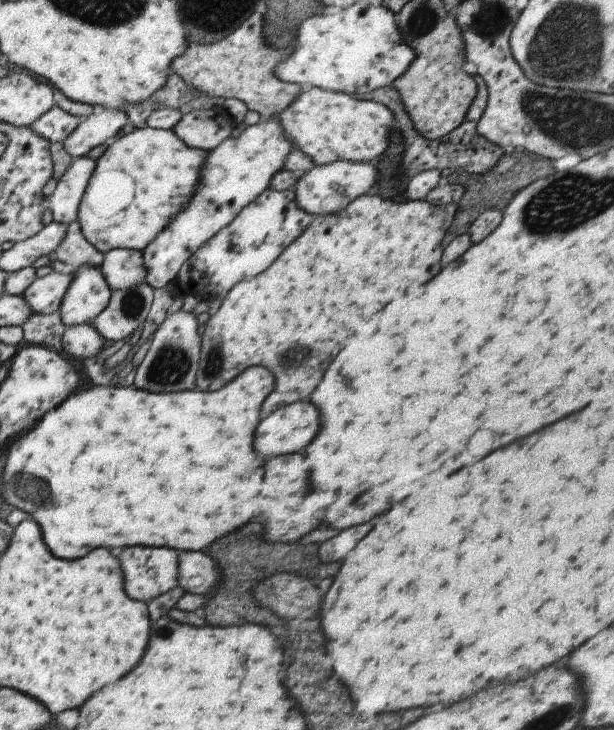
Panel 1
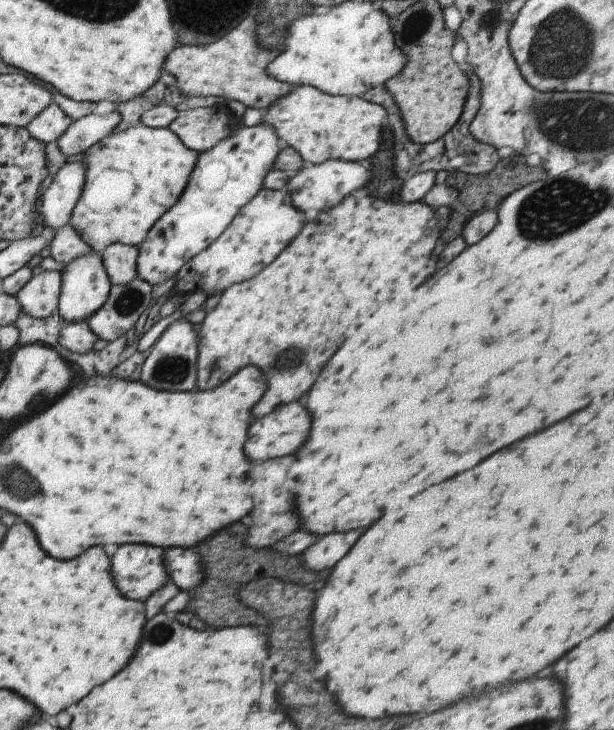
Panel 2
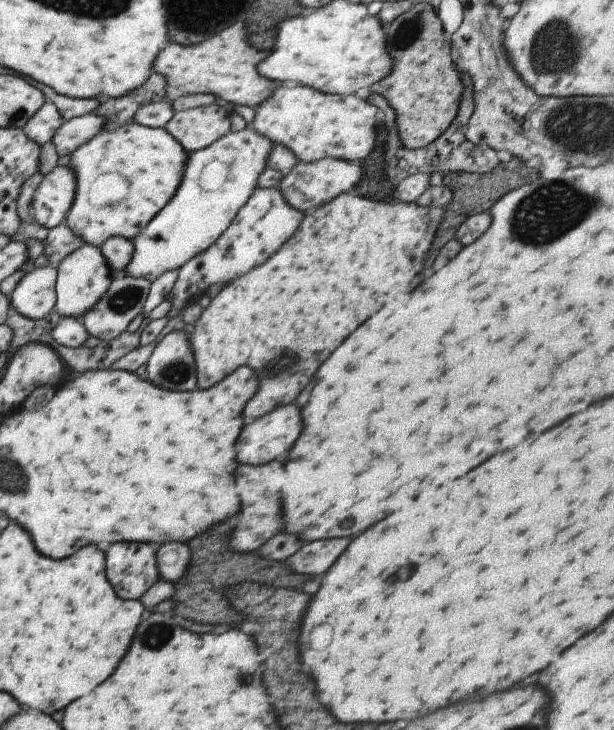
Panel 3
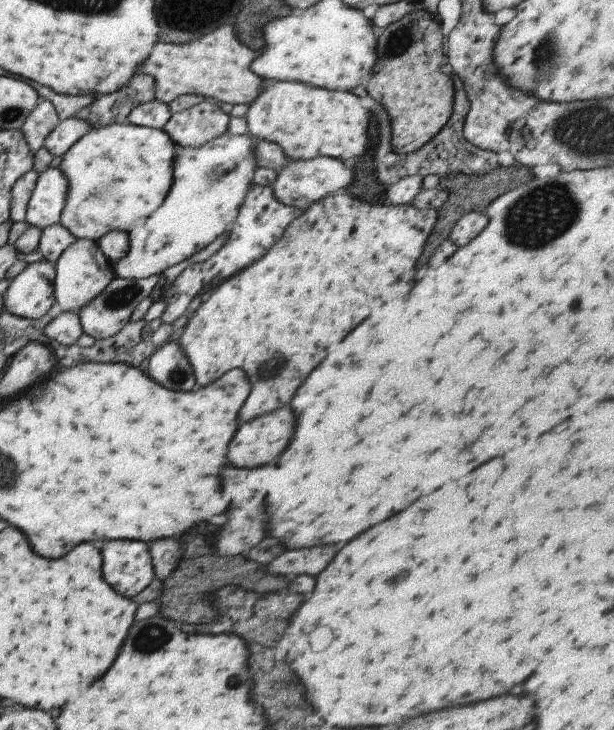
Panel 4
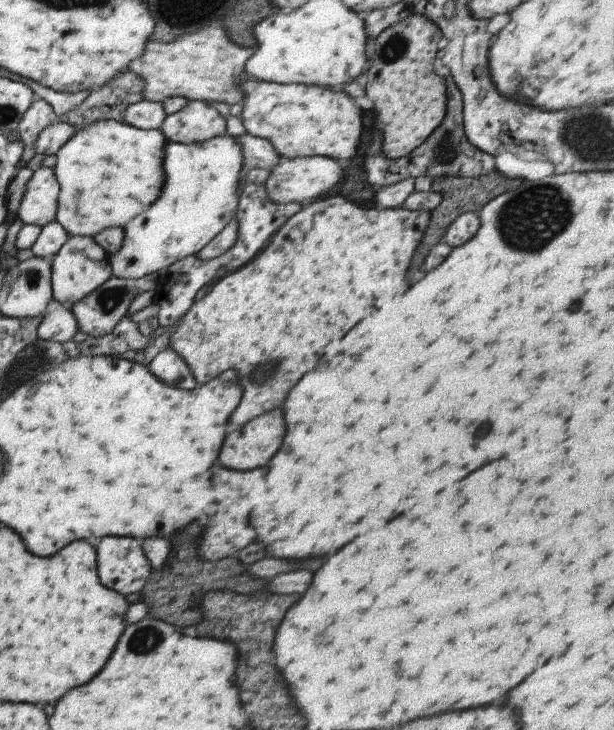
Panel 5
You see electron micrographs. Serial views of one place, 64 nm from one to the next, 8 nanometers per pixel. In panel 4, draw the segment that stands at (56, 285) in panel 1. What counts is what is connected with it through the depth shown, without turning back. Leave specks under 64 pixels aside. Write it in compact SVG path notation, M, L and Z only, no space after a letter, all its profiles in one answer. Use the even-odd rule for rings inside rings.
M45 260L27 264L23 272L15 274L3 292L3 310L7 314L37 320L55 310L53 298L55 266Z

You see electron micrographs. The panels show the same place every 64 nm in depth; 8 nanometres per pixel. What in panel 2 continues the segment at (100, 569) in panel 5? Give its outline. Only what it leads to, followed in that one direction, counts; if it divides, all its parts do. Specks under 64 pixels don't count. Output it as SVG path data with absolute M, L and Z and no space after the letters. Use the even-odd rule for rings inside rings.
M119 546L111 558L111 574L121 596L145 602L151 592L169 582L163 550L153 546Z

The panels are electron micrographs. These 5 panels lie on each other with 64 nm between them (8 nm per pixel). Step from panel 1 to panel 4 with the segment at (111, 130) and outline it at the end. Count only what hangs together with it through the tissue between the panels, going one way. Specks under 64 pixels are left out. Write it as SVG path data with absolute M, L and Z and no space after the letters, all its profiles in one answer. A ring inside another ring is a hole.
M69 118L69 120L61 120L43 140L41 148L45 148L51 156L63 156L83 134L87 134L91 126L81 120L81 118Z

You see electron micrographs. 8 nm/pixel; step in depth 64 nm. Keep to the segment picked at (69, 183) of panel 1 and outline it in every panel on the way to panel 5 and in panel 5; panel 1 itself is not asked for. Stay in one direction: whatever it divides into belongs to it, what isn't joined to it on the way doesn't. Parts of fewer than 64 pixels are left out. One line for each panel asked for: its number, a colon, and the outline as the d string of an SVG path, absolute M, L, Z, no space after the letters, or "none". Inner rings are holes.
2: M69 162L57 170L53 180L49 178L39 194L37 214L41 214L45 228L57 230L69 226L69 216L83 188L85 164Z
3: M57 166L43 176L31 198L31 212L35 224L55 228L65 224L65 214L75 196L75 174L67 166Z
4: M47 168L39 174L25 210L25 222L39 230L59 224L67 196L67 180L59 168Z
5: M39 168L27 182L25 196L17 210L17 218L23 224L45 226L55 222L57 204L59 204L59 180L55 178L53 168Z

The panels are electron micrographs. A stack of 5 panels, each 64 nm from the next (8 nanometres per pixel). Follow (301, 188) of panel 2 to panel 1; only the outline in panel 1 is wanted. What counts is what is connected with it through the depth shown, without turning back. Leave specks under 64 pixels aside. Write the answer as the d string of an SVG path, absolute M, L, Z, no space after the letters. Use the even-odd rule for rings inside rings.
M333 162L329 166L313 166L311 172L301 174L295 190L295 200L301 210L309 212L311 216L329 216L335 212L341 212L347 208L353 200L357 200L363 194L371 194L377 184L377 172L375 164L363 164L363 162Z

